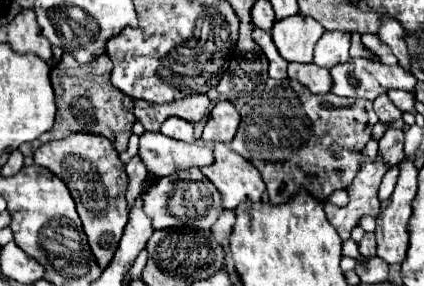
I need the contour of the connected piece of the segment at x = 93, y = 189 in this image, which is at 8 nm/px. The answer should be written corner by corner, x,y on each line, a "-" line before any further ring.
73,134
67,136
65,140
53,140
43,144
35,154
33,154
35,164
49,168
57,178
65,182
69,188
75,204
79,218
83,222
83,230
87,234
89,246
99,262
101,268
105,268
115,250
117,242
121,240
123,228
127,224
127,174
125,174
125,164
121,162
117,150
105,136
97,134

